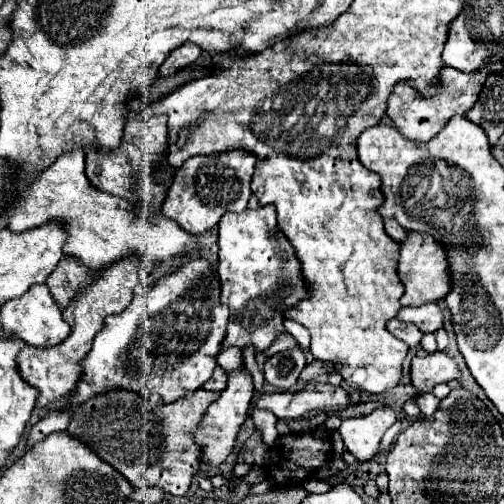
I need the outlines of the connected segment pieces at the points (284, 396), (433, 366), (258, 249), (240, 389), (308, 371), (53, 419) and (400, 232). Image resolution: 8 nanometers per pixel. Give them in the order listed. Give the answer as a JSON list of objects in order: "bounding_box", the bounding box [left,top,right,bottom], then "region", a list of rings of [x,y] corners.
[{"bounding_box":[256,383,348,419],"region":[[[308,383],[302,391],[282,391],[282,393],[262,393],[256,399],[256,409],[272,411],[278,419],[298,419],[310,409],[324,407],[346,407],[348,393],[340,385],[330,383]]]},{"bounding_box":[410,351,458,393],"region":[[[442,351],[430,353],[426,357],[412,357],[410,365],[410,383],[418,393],[430,393],[434,385],[448,383],[450,379],[458,379],[458,365]]]},{"bounding_box":[218,205,308,351],"region":[[[274,205],[246,209],[240,215],[226,213],[220,219],[218,229],[220,301],[230,307],[228,331],[222,347],[252,345],[256,351],[264,351],[272,345],[276,335],[284,331],[284,311],[308,295],[298,259],[288,239],[278,231]]]},{"bounding_box":[196,367,254,465],"region":[[[240,367],[238,371],[232,371],[230,377],[228,377],[226,389],[220,393],[218,401],[214,401],[208,407],[204,419],[200,421],[200,427],[196,431],[196,443],[202,447],[202,453],[204,453],[202,461],[206,461],[210,465],[220,465],[228,459],[228,455],[234,449],[234,439],[238,435],[238,429],[246,421],[252,397],[254,397],[254,387],[252,387],[250,371],[244,369],[244,367]]]},{"bounding_box":[300,361,334,381],"region":[[[312,361],[312,363],[308,363],[308,365],[304,367],[300,379],[302,379],[302,381],[312,381],[312,379],[318,379],[318,377],[322,377],[322,375],[332,373],[332,369],[334,369],[334,367],[330,367],[330,363]]]},{"bounding_box":[26,411,70,449],"region":[[[52,411],[48,417],[40,419],[40,421],[30,429],[26,449],[34,447],[34,443],[42,441],[46,435],[50,435],[50,433],[54,433],[54,431],[66,431],[68,423],[70,423],[70,415],[66,415],[66,413],[62,413],[62,411]]]},{"bounding_box":[384,219,406,241],"region":[[[384,219],[384,231],[394,239],[394,241],[402,241],[406,237],[406,229],[396,221],[396,219]]]}]

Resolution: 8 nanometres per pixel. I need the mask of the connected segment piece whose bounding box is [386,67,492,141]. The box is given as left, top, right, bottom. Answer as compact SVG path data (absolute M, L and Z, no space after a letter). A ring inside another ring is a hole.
M444 67L442 69L442 91L438 91L434 97L420 95L410 83L398 83L390 95L386 115L392 119L393 125L398 127L398 131L402 131L402 135L406 135L408 139L428 141L446 125L446 121L450 117L454 117L458 113L464 115L476 103L480 91L482 91L482 85L490 73L492 73L490 67L472 71L472 73L454 71L454 67ZM398 107L400 107L400 111L398 111ZM394 115L396 115L396 119L394 119Z

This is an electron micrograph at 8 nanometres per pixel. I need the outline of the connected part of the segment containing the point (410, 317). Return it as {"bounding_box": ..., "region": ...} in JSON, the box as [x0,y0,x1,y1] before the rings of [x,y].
{"bounding_box":[396,303,442,331],"region":[[[426,303],[418,307],[402,307],[396,315],[406,323],[414,323],[420,331],[436,331],[442,327],[442,309],[438,303]]]}

